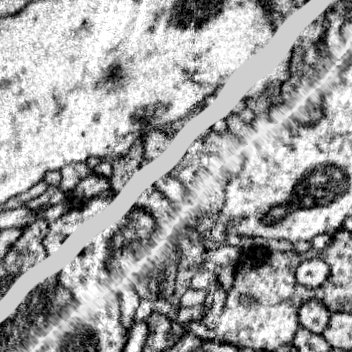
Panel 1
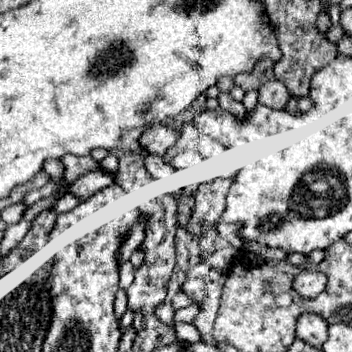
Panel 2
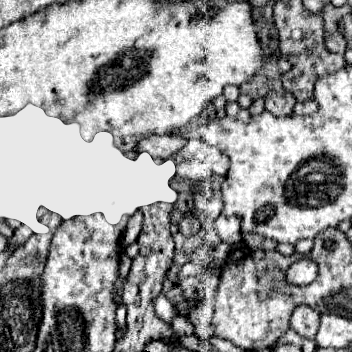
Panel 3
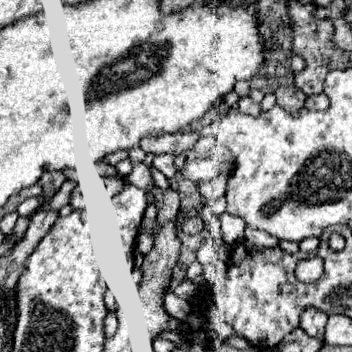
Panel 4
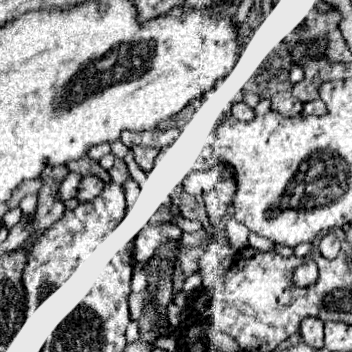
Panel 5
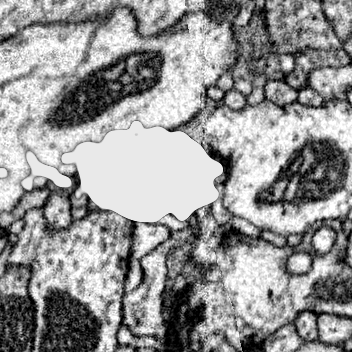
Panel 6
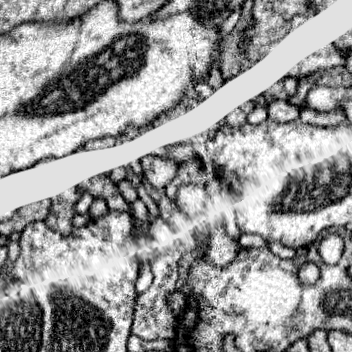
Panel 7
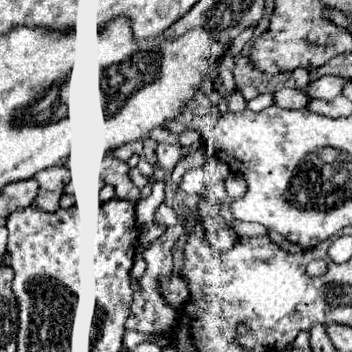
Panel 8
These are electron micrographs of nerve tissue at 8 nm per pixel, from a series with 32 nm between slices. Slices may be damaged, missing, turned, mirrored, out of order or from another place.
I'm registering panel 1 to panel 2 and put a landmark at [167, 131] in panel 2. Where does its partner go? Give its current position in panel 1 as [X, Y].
[162, 137]

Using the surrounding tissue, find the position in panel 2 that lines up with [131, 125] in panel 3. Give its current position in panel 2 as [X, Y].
[126, 117]

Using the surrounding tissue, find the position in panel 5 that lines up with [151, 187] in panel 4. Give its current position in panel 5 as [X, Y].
[132, 184]

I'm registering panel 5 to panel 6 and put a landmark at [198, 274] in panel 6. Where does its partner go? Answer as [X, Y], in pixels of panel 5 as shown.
[208, 275]

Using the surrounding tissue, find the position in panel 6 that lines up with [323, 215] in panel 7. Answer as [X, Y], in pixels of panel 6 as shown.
[315, 208]

